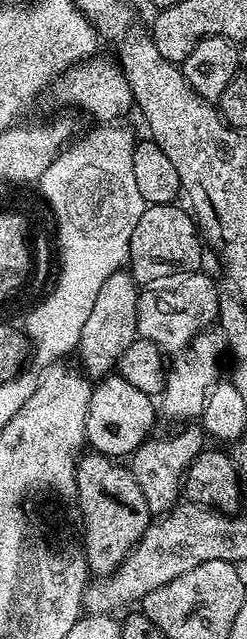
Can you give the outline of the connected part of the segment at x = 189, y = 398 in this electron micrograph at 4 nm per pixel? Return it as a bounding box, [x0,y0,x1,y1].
[161,329,227,425]

